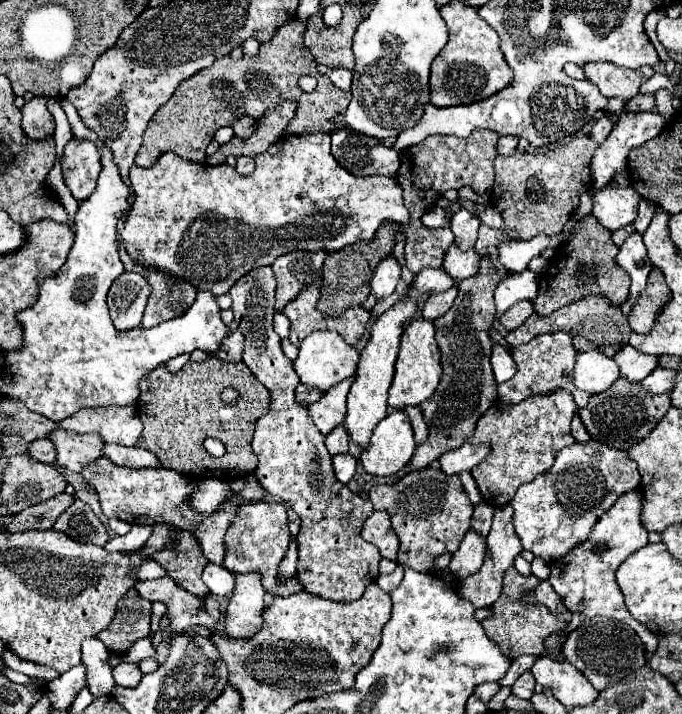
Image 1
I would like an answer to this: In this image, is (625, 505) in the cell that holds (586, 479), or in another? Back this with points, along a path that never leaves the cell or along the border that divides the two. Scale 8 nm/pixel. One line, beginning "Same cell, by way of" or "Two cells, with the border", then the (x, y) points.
Two cells, with the border (562, 559), (574, 546), (578, 546), (578, 544), (588, 539), (594, 524), (600, 519), (600, 516), (605, 514), (622, 494), (639, 489)

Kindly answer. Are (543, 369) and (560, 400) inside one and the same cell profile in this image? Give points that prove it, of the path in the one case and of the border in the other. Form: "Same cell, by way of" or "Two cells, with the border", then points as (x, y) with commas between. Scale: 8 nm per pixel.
Two cells, with the border (499, 399), (517, 404), (527, 397), (535, 396), (536, 394), (550, 394), (550, 392), (556, 392), (556, 390), (566, 389), (571, 392), (579, 409)

